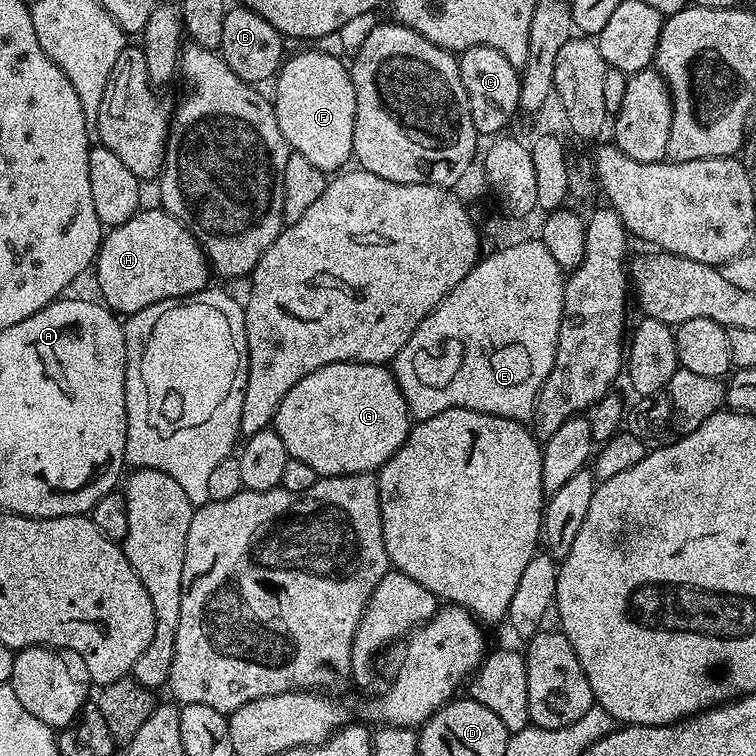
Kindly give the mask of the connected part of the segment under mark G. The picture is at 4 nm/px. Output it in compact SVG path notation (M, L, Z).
M351 360L350 362L327 364L310 374L306 374L306 378L294 382L294 386L290 386L286 398L282 398L278 410L272 416L271 427L278 434L278 438L282 438L282 446L286 446L291 459L298 462L306 462L306 466L311 466L317 477L323 478L325 476L353 476L363 472L375 473L399 450L402 442L406 442L408 432L412 429L413 423L412 416L408 413L408 407L406 406L406 398L398 386L396 375L393 374L391 367L382 364L359 364L357 360Z

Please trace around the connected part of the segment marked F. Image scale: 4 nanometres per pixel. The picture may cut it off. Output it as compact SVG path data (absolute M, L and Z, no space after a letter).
M300 52L297 56L289 55L281 64L274 80L275 84L276 117L289 149L302 154L302 158L314 162L314 166L318 166L326 174L343 169L347 165L344 163L353 159L352 143L354 142L354 122L356 121L356 95L349 65L345 61L343 64L338 57L331 56L328 52Z

